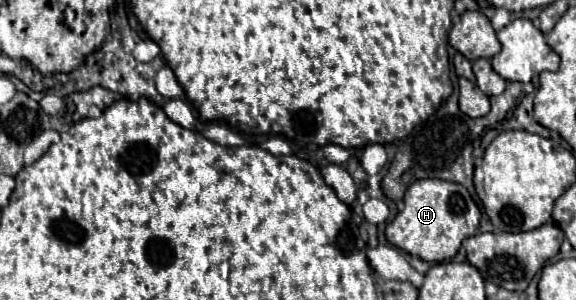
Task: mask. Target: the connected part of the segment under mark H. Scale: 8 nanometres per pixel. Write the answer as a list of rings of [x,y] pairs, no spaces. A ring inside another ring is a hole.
[[[420,179],[412,183],[404,193],[404,209],[386,227],[386,239],[390,245],[416,255],[428,263],[442,263],[452,259],[460,243],[478,231],[480,209],[472,201],[470,193],[460,183],[442,179]]]

